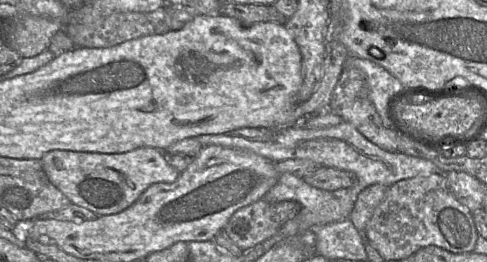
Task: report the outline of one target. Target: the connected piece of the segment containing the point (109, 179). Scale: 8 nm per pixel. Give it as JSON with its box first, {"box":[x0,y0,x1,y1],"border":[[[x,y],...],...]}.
{"box":[40,147,180,216],"border":[[[151,147],[114,154],[53,150],[40,159],[49,181],[72,204],[86,208],[97,216],[122,212],[155,183],[175,182],[180,172],[168,160],[164,151]]]}

